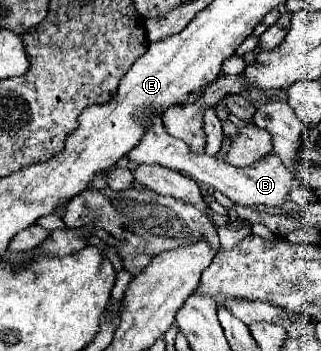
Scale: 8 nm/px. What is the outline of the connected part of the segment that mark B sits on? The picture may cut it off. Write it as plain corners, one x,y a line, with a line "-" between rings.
139,108
135,112
135,116
141,122
147,122
147,132
143,134
141,142
127,154
127,158
131,162
137,164
159,164
165,168
173,168
181,174
191,176
197,182
203,182
207,186
213,186
217,190
221,190
229,200
233,200
235,206
247,206
247,208
255,208
255,206
283,206
289,200
289,190
293,188
293,178
289,176
289,172
285,172
281,160
277,160
275,152
273,156
267,156
267,160
261,160
261,164
253,164
253,166
245,166
245,168
237,168
225,162
219,162
215,156
207,156
207,154
193,154
181,140
173,138
161,118
161,112
153,112
147,108

